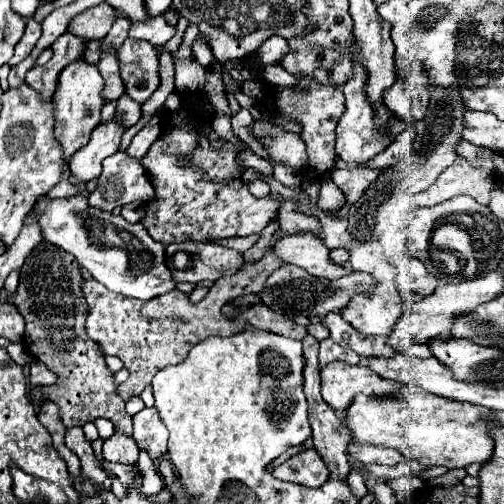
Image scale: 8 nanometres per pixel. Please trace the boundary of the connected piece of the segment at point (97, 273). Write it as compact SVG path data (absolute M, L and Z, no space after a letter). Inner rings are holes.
M39 196L29 216L37 220L47 242L71 252L79 266L89 270L97 282L105 284L113 292L149 300L169 292L175 286L165 264L165 246L155 242L141 224L131 224L121 214L115 216L111 212L89 206L85 196Z

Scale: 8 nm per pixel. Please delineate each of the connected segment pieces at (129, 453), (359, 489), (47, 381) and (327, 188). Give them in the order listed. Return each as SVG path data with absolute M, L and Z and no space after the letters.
M119 430L113 432L109 440L103 444L103 456L109 462L121 462L121 464L133 464L139 458L139 448L133 440L133 436L127 436Z
M351 468L351 472L349 472L349 486L351 486L351 490L355 492L355 496L357 498L361 498L361 496L365 496L367 494L367 488L365 488L365 480L363 480L363 474L361 474L361 470L359 468Z
M34 360L30 366L30 383L31 388L36 385L51 385L57 380L57 376L53 374L46 366Z
M331 178L324 179L319 193L319 208L323 211L340 209L346 202L347 200L345 195L331 180Z

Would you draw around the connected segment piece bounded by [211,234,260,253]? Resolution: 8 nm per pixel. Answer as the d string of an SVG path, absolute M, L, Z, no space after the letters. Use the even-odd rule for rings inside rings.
M252 234L248 237L235 237L223 240L215 240L212 244L221 244L229 248L233 248L240 253L244 253L250 249L260 238L259 234Z

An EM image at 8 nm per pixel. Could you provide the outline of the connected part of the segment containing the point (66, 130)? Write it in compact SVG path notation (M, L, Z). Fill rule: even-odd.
M79 58L71 62L59 76L55 98L55 138L63 144L65 156L71 158L83 144L89 142L91 130L101 122L101 108L105 106L103 98L105 80L101 78L95 64Z

